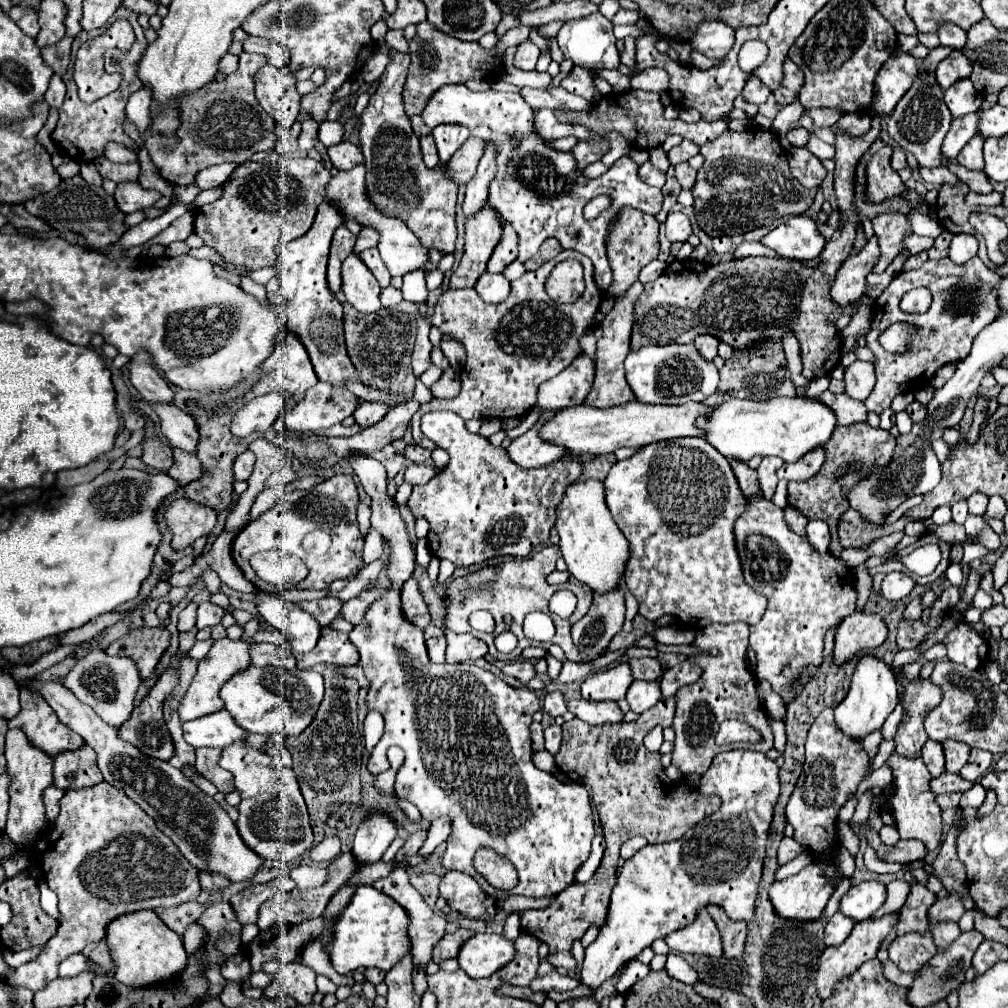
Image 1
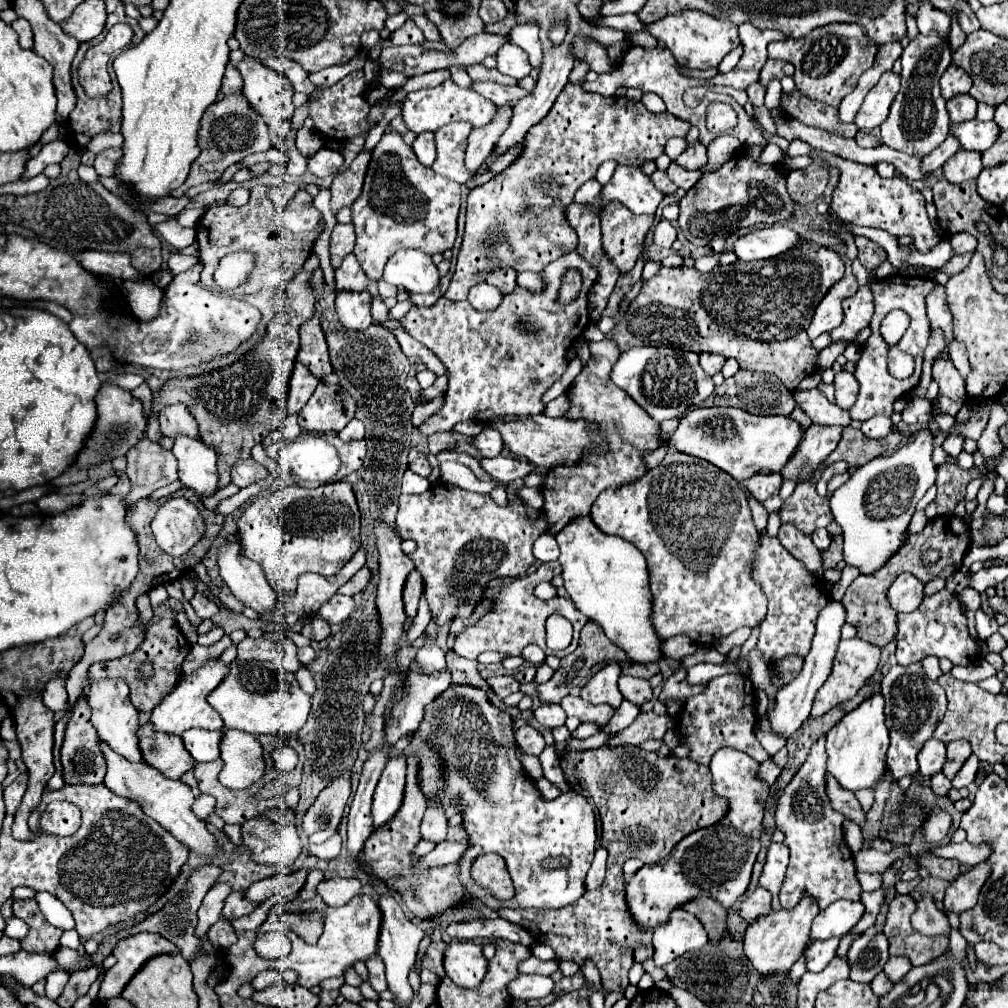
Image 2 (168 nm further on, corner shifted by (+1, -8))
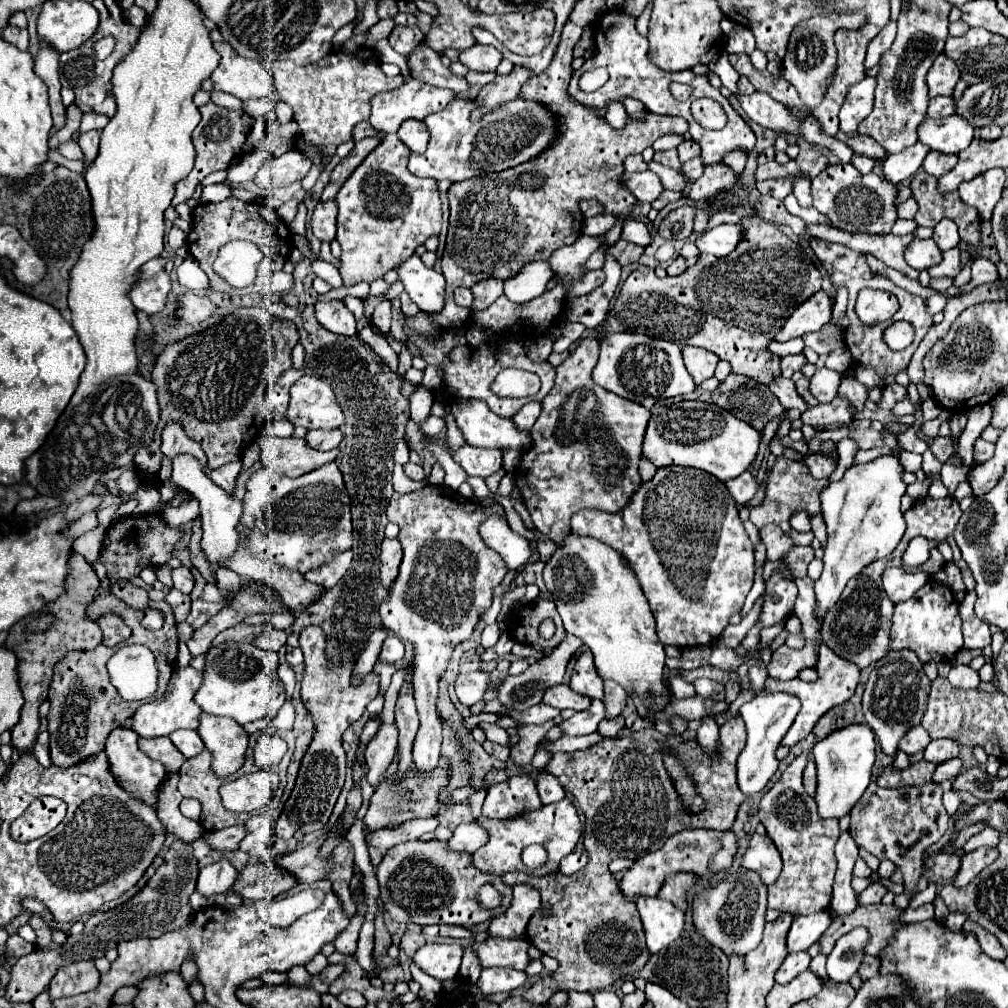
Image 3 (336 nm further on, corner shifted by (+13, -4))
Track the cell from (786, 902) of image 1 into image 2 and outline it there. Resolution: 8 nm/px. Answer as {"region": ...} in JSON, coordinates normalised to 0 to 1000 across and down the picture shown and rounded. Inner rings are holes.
{"region":[[[797,889],[793,893],[793,897],[787,899],[785,903],[781,903],[781,901],[767,903],[765,901],[761,907],[749,911],[743,917],[741,927],[737,931],[739,946],[745,952],[745,956],[753,962],[755,968],[765,968],[765,966],[771,966],[771,964],[779,964],[779,962],[783,962],[787,958],[787,954],[795,948],[797,940],[803,935],[805,917],[807,917],[807,913],[809,913],[809,909],[813,905],[814,905],[813,897],[807,891]]]}

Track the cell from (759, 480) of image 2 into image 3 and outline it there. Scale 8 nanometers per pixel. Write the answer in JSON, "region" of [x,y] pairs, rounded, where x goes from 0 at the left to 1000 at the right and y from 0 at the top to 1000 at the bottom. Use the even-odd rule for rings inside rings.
{"region":[[[739,466],[739,468],[733,470],[731,474],[721,476],[719,482],[721,482],[721,486],[725,488],[727,496],[729,496],[733,502],[737,502],[737,500],[743,498],[743,494],[751,488],[751,482],[753,482],[753,480],[751,480],[751,476],[745,472],[745,468]]]}

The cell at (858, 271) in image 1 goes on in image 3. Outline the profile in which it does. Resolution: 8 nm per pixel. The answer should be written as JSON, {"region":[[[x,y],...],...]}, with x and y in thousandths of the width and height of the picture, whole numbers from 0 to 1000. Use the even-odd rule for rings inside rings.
{"region":[[[811,290],[801,300],[797,300],[775,323],[775,327],[767,333],[771,339],[779,339],[785,335],[795,335],[801,329],[811,329],[824,317],[824,298],[818,290]]]}

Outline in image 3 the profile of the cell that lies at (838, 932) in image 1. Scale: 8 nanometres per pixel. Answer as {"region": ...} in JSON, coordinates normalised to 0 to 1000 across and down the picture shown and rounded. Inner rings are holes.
{"region":[[[789,944],[789,946],[783,946],[779,950],[779,954],[773,958],[773,962],[769,964],[769,974],[771,976],[781,976],[785,974],[791,966],[795,966],[797,962],[801,962],[805,950],[801,944]]]}

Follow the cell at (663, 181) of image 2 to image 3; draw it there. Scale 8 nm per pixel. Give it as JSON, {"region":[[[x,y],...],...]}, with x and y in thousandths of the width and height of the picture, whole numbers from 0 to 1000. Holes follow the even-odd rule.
{"region":[[[646,159],[646,161],[644,161],[644,169],[646,169],[646,171],[650,171],[650,173],[656,177],[658,185],[660,185],[660,187],[664,187],[664,188],[678,190],[678,188],[680,188],[680,185],[682,185],[680,177],[678,177],[672,169],[668,169],[668,167],[656,165],[656,163],[652,163],[652,161],[648,161],[648,159]]]}

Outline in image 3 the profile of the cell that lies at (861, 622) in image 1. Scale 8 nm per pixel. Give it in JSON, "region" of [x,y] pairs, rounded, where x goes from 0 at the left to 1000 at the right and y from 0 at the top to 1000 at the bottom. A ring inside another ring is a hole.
{"region":[[[822,643],[820,645],[814,645],[814,653],[813,653],[813,673],[809,677],[796,677],[790,673],[788,676],[782,677],[767,677],[767,675],[761,675],[759,677],[759,687],[763,688],[768,687],[783,687],[787,690],[793,692],[795,696],[795,704],[787,716],[787,720],[783,722],[783,726],[779,728],[779,732],[775,734],[775,740],[789,740],[793,734],[797,734],[805,724],[807,720],[811,718],[811,714],[822,706],[826,700],[832,700],[836,696],[840,696],[848,683],[850,683],[850,677],[852,677],[852,665],[848,663],[848,659],[840,659],[840,655],[832,655],[832,651],[828,651],[828,647],[824,647]]]}

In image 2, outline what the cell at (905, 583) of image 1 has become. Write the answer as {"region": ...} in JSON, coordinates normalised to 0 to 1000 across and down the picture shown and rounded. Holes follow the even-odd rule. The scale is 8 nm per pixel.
{"region":[[[892,569],[880,587],[880,595],[890,607],[906,607],[916,595],[916,579],[904,569]]]}

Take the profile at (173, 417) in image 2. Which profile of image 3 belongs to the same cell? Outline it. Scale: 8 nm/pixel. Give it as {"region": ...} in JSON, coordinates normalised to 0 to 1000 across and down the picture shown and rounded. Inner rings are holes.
{"region":[[[168,419],[168,421],[164,423],[160,446],[162,446],[162,450],[164,450],[168,456],[172,456],[174,452],[178,452],[178,448],[180,448],[180,450],[189,450],[189,452],[199,460],[201,468],[207,466],[207,464],[205,464],[205,452],[203,452],[203,448],[199,446],[199,442],[197,442],[195,438],[191,438],[189,435],[186,435],[184,429],[182,429],[182,425],[178,425],[178,421],[174,421],[174,419]]]}

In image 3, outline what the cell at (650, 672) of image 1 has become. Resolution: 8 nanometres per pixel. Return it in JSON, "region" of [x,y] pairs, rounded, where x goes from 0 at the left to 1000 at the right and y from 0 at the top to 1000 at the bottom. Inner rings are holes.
{"region":[[[600,675],[598,698],[600,698],[600,712],[602,714],[608,714],[616,708],[616,704],[620,702],[620,694],[622,694],[622,687],[618,687],[618,683],[614,683],[608,675]]]}

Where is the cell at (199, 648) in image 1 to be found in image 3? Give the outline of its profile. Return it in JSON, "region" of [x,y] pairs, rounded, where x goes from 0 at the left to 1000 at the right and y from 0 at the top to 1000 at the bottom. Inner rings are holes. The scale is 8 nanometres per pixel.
{"region":[[[191,595],[189,597],[189,607],[186,611],[186,617],[195,625],[199,623],[209,611],[213,611],[219,603],[229,599],[229,595],[219,595],[219,597],[201,597],[201,595]]]}

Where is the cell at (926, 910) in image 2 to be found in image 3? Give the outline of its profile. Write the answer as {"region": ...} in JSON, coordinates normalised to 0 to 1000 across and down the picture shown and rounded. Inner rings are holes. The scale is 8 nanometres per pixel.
{"region":[[[930,776],[896,782],[872,782],[870,778],[862,778],[852,798],[844,804],[842,827],[848,837],[868,847],[872,853],[880,851],[892,859],[898,871],[898,883],[910,881],[918,843],[928,837],[941,819],[941,810],[934,798],[934,788],[936,782]]]}

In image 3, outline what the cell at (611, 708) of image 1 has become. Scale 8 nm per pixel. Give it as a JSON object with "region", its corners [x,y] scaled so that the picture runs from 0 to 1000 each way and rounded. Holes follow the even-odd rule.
{"region":[[[553,679],[553,681],[547,681],[547,683],[541,685],[537,696],[539,698],[545,698],[549,702],[555,702],[555,704],[566,702],[566,704],[572,704],[574,706],[574,704],[582,704],[584,702],[586,692],[568,687],[563,679]]]}

